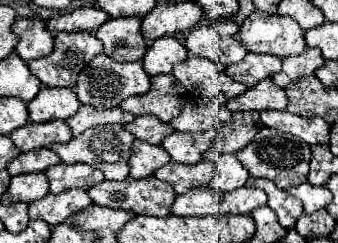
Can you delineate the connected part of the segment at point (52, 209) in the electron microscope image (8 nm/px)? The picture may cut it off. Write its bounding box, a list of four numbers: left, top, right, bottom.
[29,188,93,226]

